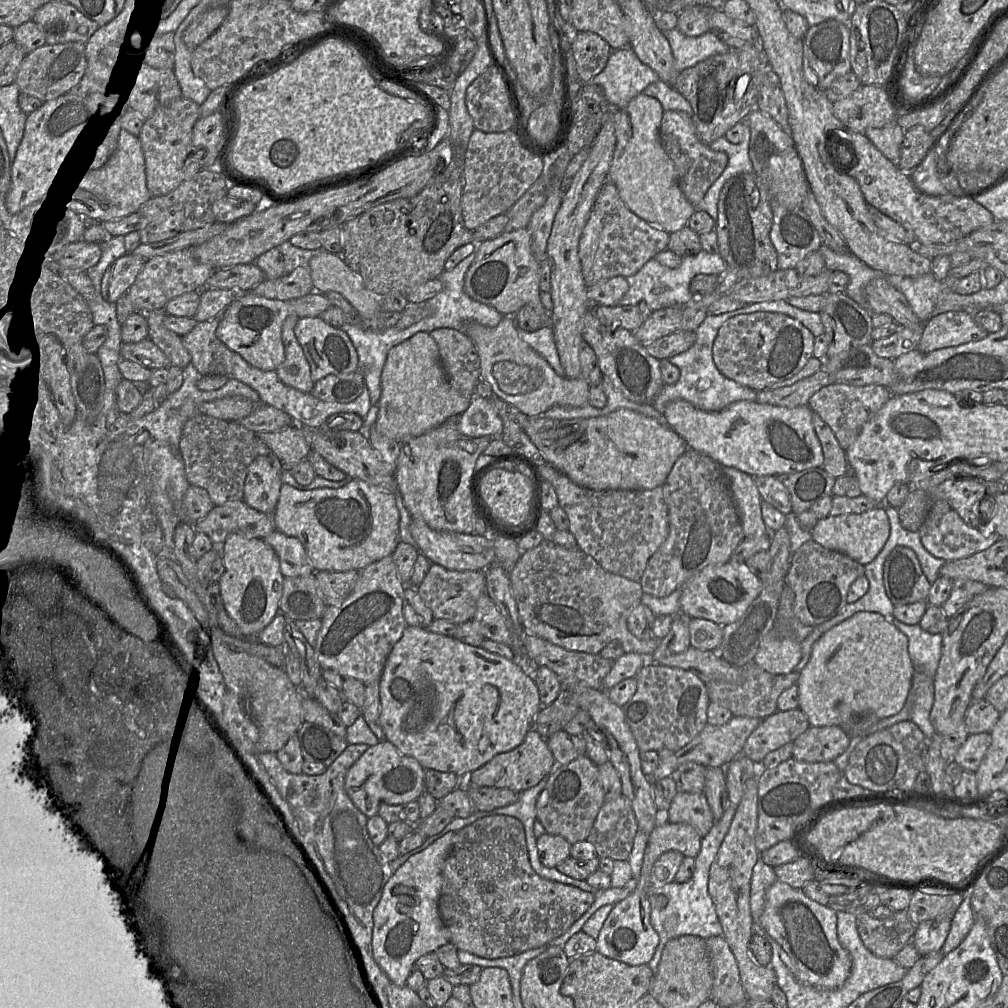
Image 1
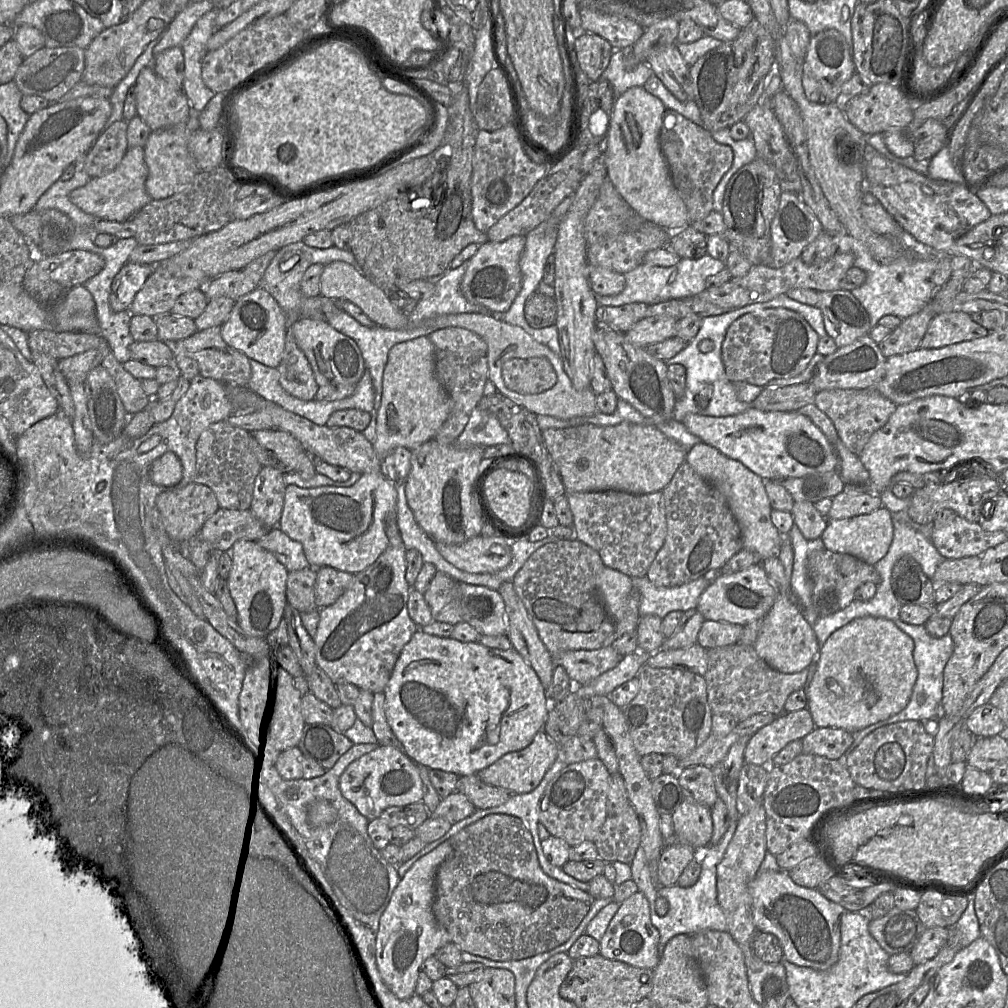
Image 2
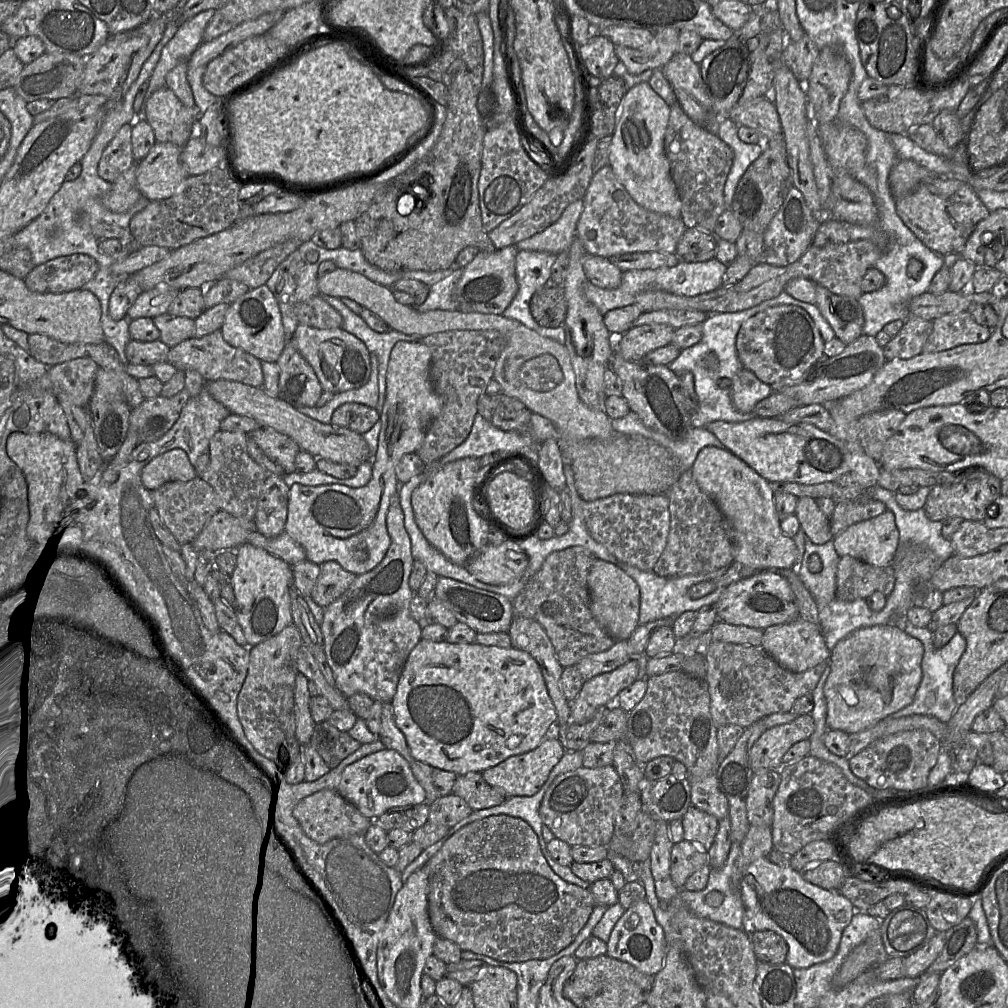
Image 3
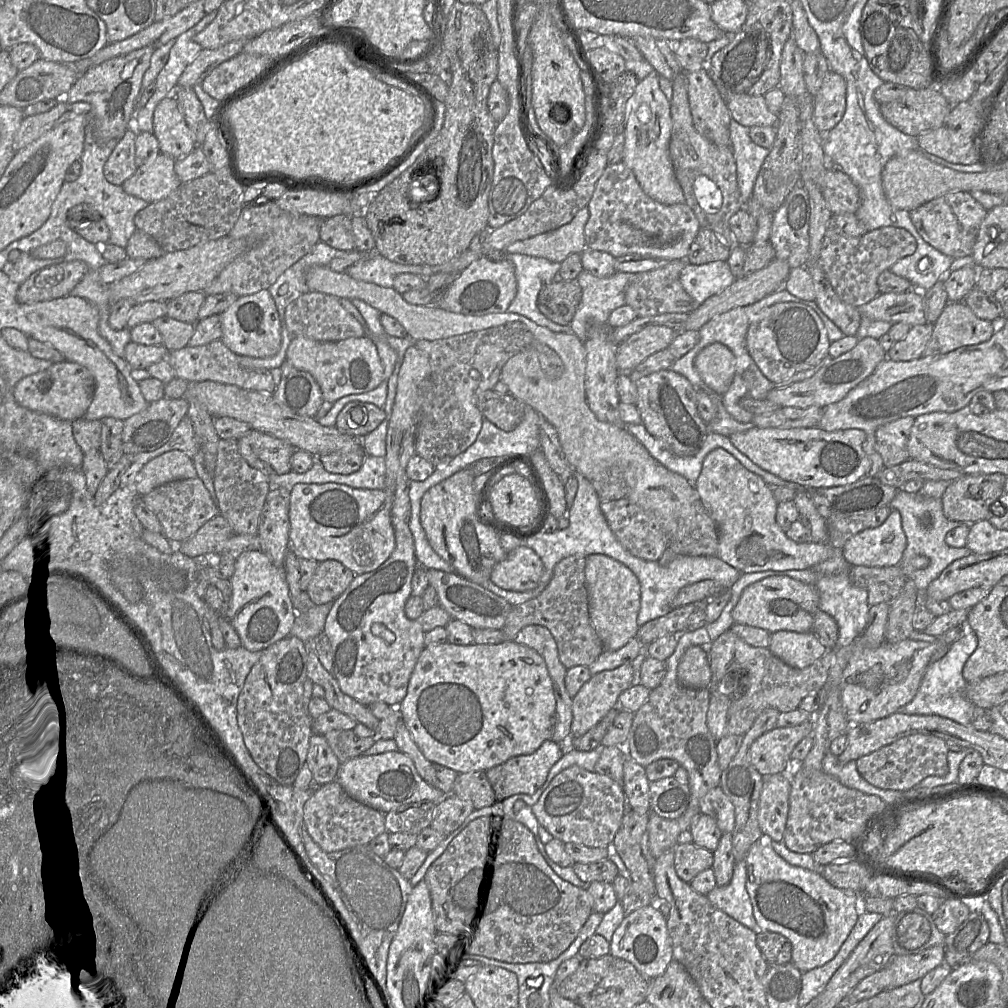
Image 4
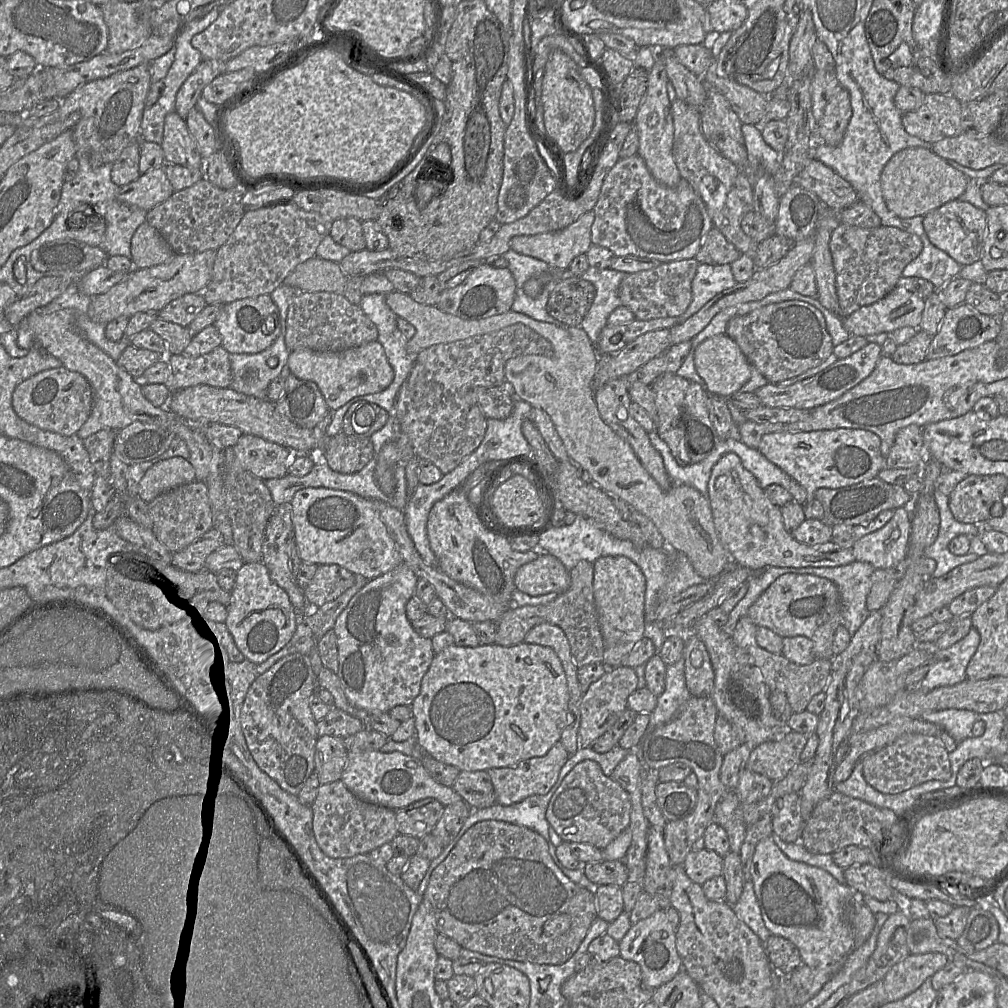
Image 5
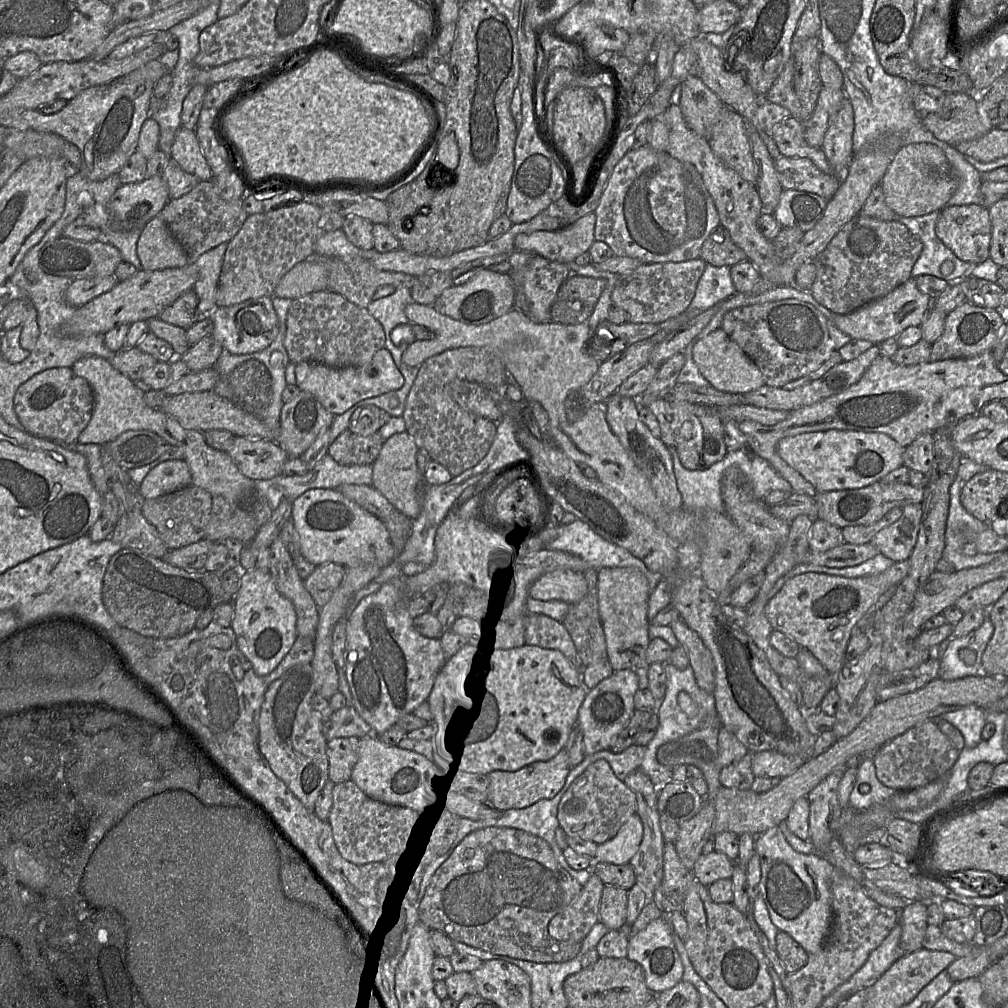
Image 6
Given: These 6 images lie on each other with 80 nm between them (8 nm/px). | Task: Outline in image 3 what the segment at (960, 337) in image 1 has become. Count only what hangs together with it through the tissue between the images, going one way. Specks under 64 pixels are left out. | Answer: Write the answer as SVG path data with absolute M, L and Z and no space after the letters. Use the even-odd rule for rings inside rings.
M969 311L942 315L933 322L933 329L923 352L941 352L963 344L982 343L989 339L992 329L978 324Z

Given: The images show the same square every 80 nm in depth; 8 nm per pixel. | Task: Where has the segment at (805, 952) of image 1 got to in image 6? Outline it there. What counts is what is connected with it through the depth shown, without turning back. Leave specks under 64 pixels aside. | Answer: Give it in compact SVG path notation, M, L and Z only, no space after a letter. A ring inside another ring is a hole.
M780 827L770 828L758 835L754 840L754 849L761 869L759 892L772 923L779 931L789 934L809 955L817 953L832 921L830 885L835 867L818 855L795 851Z

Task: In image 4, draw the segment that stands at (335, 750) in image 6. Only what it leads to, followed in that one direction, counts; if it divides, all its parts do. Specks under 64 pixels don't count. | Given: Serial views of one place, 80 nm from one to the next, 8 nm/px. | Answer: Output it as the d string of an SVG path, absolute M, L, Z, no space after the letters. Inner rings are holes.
M313 733L310 738L306 765L313 775L313 781L324 785L336 780L341 765L323 735Z

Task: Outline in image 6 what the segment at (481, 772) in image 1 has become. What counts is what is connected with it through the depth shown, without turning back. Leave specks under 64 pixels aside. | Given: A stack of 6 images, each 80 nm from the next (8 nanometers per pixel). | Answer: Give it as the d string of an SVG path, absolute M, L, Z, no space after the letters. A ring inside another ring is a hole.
M566 748L549 760L536 761L516 771L495 770L489 773L488 803L504 812L509 809L526 808L541 799L550 799L562 789L571 769Z

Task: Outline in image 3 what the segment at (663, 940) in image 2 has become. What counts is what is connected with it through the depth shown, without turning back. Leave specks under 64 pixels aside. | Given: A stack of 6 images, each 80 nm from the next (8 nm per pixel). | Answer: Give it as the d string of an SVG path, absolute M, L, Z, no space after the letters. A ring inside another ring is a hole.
M734 842L724 866L718 869L711 868L707 885L703 890L689 891L684 887L680 888L678 896L668 902L667 909L661 907L660 902L663 900L659 899L659 907L652 909L656 921L664 930L668 943L672 942L671 918L681 906L685 906L699 917L722 923L732 928L743 929L745 908L740 892L740 885L733 882L734 864L739 853L740 845L738 842Z

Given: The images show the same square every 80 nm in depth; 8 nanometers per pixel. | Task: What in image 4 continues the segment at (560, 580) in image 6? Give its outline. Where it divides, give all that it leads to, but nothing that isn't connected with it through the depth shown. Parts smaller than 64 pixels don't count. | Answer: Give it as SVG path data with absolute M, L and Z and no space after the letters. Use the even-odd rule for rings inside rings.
M526 545L510 552L492 570L490 581L511 591L527 591L536 588L543 573L543 563L537 553Z

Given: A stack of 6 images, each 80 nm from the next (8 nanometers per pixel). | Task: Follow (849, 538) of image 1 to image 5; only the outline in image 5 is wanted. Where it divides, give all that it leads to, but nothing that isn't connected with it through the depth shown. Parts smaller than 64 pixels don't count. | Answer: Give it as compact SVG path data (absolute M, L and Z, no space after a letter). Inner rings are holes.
M911 507L897 508L887 524L854 543L855 561L869 563L875 569L897 566L907 556L911 520Z

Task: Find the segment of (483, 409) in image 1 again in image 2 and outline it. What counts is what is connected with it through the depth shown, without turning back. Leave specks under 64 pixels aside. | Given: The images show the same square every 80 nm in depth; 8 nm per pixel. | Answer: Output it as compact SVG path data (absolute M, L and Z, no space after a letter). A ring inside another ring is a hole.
M477 406L463 432L453 443L459 449L473 446L487 448L498 444L511 444L508 432L491 413Z

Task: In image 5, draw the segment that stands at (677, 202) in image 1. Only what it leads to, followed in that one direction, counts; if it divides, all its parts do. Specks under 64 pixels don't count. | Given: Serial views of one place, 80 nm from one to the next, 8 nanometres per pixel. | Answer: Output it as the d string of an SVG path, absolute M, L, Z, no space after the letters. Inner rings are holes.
M656 51L655 63L648 74L647 91L633 121L633 129L639 137L637 154L643 158L652 176L664 186L675 187L681 176L672 155L673 120L667 94L667 83L668 76L662 53Z

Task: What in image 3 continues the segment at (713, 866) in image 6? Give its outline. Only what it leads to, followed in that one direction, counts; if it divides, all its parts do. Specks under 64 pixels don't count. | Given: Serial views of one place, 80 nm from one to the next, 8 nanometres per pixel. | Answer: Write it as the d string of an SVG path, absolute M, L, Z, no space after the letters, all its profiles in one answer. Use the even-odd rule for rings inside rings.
M682 840L674 843L670 856L670 876L678 888L702 866L709 863L708 852L697 844Z

